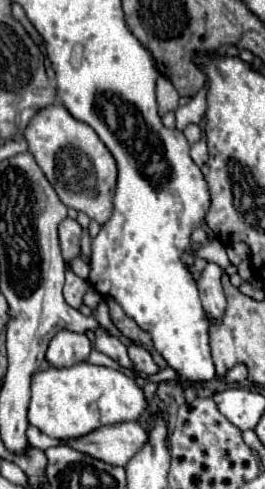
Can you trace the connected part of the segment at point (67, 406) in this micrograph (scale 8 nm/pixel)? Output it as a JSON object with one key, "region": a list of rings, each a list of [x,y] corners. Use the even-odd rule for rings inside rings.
{"region":[[[78,363],[68,369],[48,367],[32,377],[32,401],[28,409],[30,425],[54,439],[78,439],[104,425],[122,421],[138,421],[146,409],[144,391],[136,385],[134,377],[122,371]]]}

